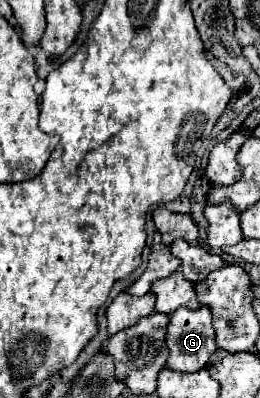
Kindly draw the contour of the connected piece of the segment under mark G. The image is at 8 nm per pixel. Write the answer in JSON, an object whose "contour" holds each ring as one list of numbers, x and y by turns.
{"contour":[[202,306,198,310,188,310,188,308,178,308,174,314,170,314,170,326,166,334,166,342,170,348,170,358,168,358,168,368,180,370,180,372,198,372,200,368,206,366,210,356,214,354,216,338,214,338,214,328,212,328,212,312,210,308]]}

